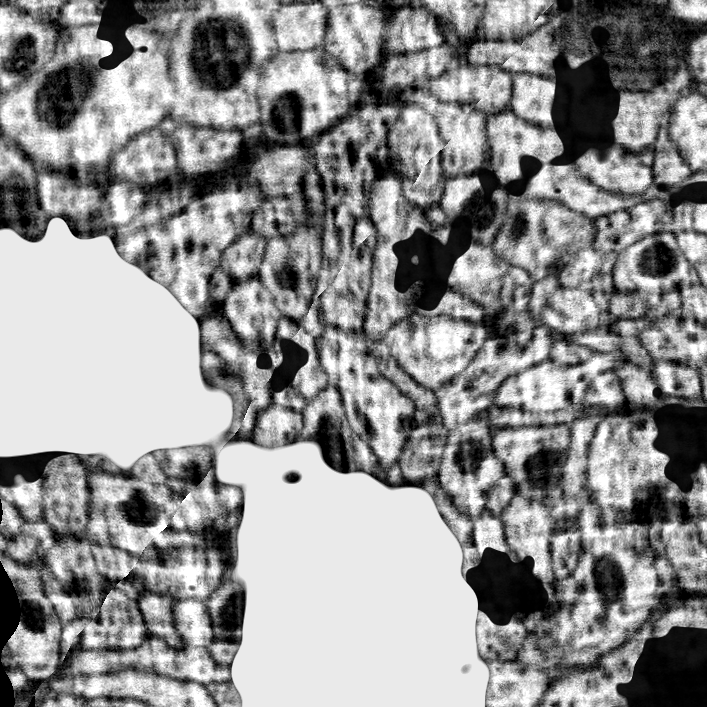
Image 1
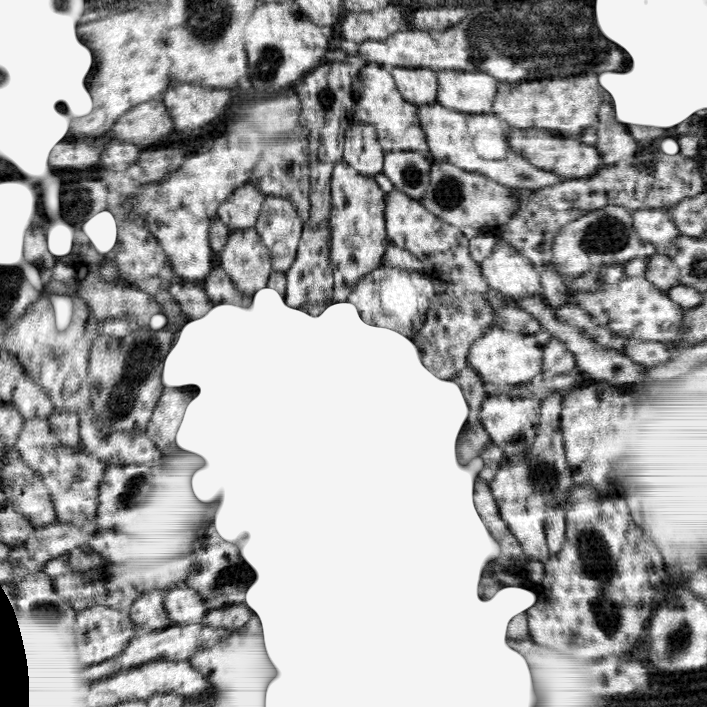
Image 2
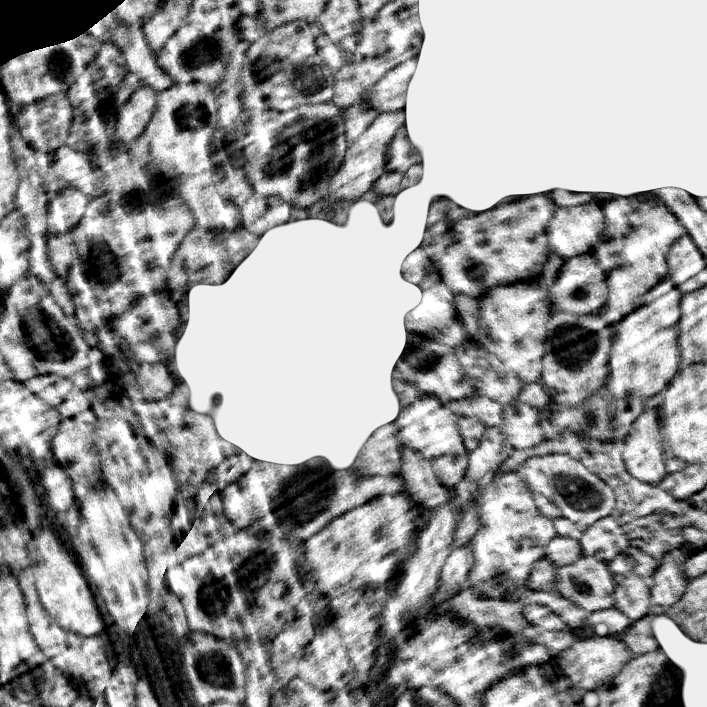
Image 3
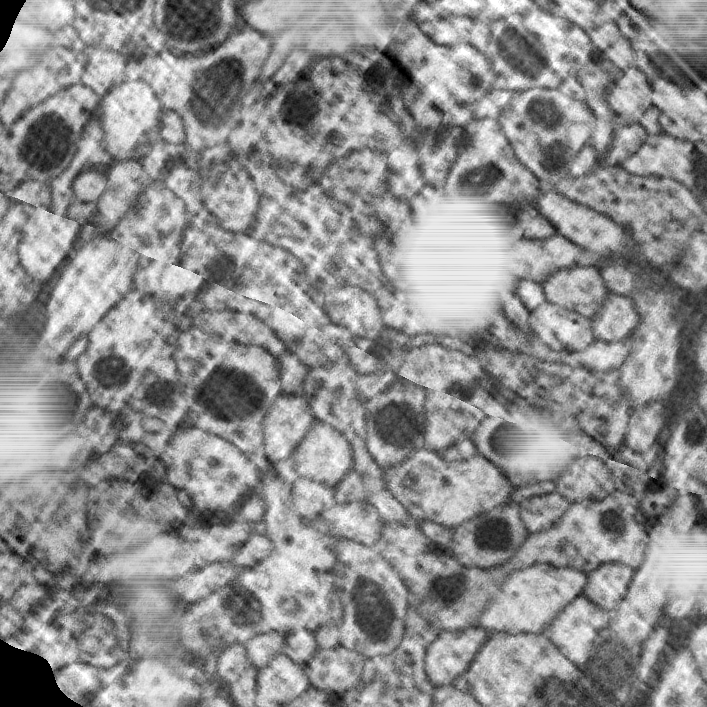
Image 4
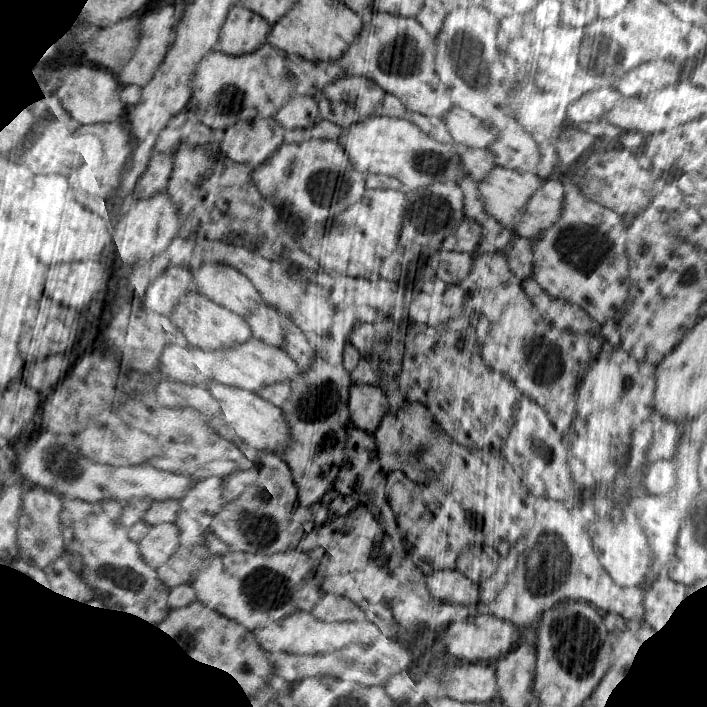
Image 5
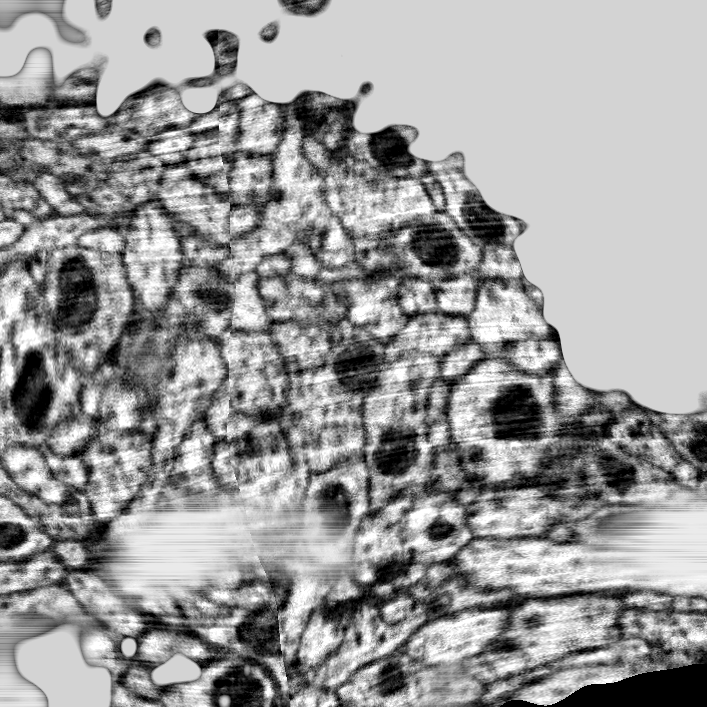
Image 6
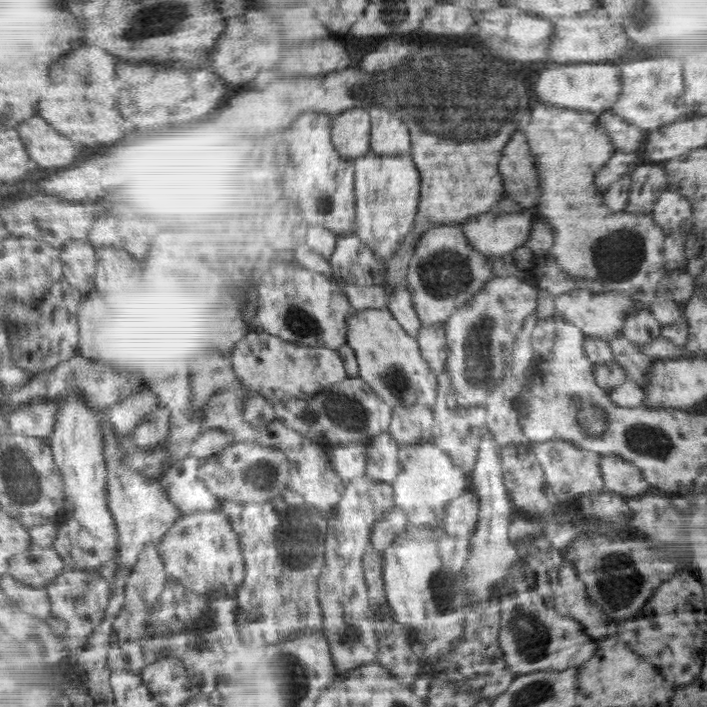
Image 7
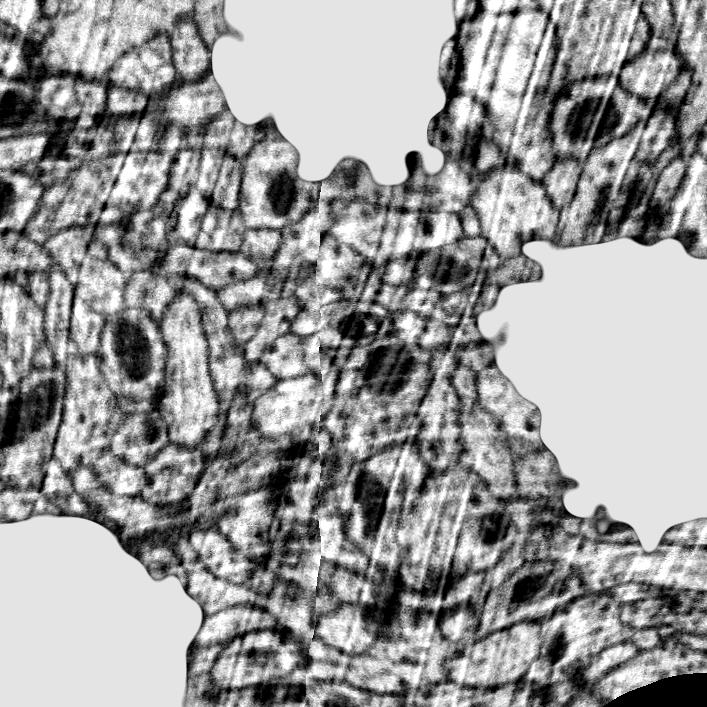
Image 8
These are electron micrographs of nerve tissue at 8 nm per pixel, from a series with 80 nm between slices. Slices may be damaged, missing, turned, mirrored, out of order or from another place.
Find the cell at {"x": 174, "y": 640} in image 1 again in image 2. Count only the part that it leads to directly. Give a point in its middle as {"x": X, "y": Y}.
{"x": 150, "y": 608}

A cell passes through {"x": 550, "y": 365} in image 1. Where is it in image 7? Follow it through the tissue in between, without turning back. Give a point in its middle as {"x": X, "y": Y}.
{"x": 428, "y": 478}

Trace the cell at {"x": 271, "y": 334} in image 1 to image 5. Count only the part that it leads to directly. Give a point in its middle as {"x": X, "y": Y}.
{"x": 201, "y": 320}

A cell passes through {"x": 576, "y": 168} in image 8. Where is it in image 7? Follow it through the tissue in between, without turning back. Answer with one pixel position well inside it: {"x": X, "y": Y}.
{"x": 433, "y": 341}

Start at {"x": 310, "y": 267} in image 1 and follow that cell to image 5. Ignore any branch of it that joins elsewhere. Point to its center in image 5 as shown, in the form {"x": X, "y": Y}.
{"x": 226, "y": 284}

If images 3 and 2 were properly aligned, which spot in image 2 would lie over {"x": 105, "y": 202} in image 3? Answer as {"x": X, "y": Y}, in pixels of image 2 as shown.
{"x": 194, "y": 565}

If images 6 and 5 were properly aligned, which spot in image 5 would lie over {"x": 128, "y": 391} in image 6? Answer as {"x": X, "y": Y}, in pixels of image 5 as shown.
{"x": 325, "y": 498}

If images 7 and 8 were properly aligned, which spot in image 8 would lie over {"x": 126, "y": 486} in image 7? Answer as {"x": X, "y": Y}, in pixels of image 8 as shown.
{"x": 224, "y": 358}

